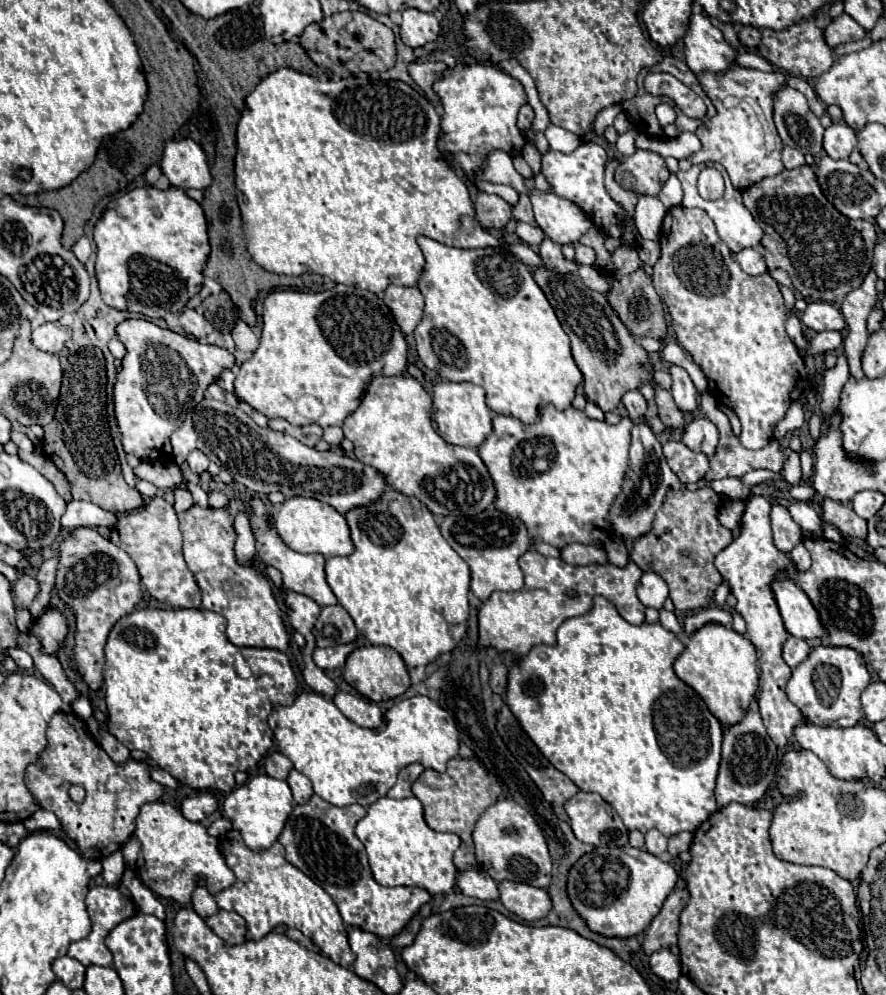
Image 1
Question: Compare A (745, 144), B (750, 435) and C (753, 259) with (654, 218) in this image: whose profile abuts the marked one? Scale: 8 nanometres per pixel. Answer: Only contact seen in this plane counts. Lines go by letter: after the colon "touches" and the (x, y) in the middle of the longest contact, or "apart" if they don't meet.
A: apart
B: touches (661, 225)
C: apart

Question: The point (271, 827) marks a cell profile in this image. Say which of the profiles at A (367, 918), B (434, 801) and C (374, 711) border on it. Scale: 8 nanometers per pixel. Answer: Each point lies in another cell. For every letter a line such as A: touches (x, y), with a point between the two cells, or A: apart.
A: touches (285, 823)
B: apart
C: apart

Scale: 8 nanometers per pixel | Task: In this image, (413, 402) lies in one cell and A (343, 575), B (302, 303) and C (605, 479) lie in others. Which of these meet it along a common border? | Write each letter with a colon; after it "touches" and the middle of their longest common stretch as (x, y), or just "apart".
A: touches (415, 498)
B: touches (367, 387)
C: touches (489, 474)

